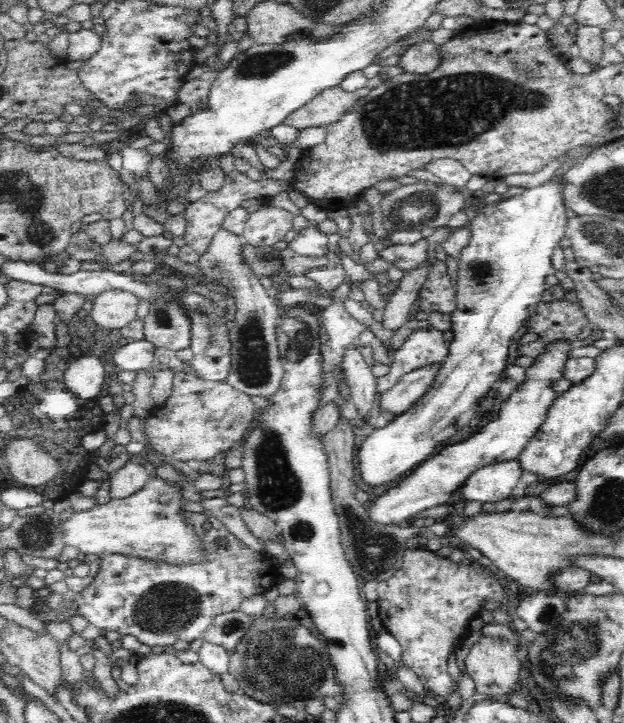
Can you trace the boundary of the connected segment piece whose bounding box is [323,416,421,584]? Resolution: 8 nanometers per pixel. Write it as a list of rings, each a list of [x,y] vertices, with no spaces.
[[[341,419],[332,430],[324,435],[324,449],[328,455],[330,465],[330,478],[332,500],[339,518],[341,532],[341,544],[345,551],[345,558],[350,567],[362,582],[376,581],[379,584],[388,581],[403,566],[403,559],[408,551],[408,540],[420,533],[417,526],[402,528],[398,525],[382,526],[369,521],[367,511],[360,506],[360,502],[354,498],[354,492],[358,486],[354,483],[354,428],[356,424],[348,419]]]

